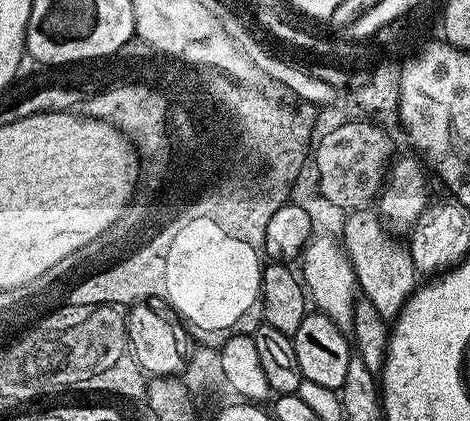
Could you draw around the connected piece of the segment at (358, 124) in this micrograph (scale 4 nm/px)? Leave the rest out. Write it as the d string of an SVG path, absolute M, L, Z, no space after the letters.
M356 118L334 127L322 136L317 148L314 147L313 164L315 160L320 194L331 205L349 212L366 207L366 203L378 195L387 174L385 166L393 142L381 127Z

